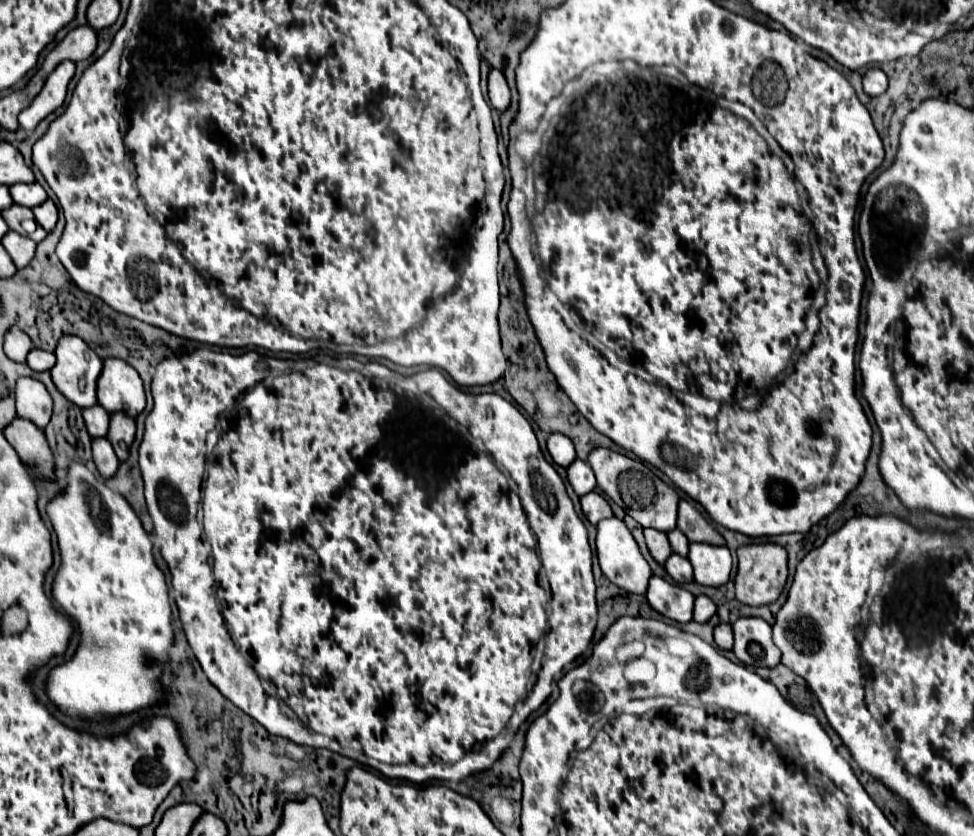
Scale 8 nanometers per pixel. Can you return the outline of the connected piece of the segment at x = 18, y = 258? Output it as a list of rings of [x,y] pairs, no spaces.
[[[8,231],[2,237],[2,245],[18,269],[24,269],[30,263],[30,259],[34,257],[34,249],[36,249],[36,243],[32,239],[28,239],[16,231]]]

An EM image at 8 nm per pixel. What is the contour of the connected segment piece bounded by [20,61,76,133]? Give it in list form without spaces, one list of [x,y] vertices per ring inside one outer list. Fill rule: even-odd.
[[[64,61],[62,65],[58,65],[58,69],[48,77],[42,93],[32,101],[28,109],[20,113],[20,127],[26,133],[32,133],[44,117],[48,117],[52,111],[56,111],[64,103],[66,89],[70,79],[74,77],[74,71],[76,71],[74,61]]]

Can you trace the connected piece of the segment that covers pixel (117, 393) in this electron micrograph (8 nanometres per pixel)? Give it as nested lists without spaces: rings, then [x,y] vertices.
[[[106,357],[104,369],[98,377],[98,403],[108,411],[122,411],[130,417],[142,413],[144,385],[138,371],[124,359]]]

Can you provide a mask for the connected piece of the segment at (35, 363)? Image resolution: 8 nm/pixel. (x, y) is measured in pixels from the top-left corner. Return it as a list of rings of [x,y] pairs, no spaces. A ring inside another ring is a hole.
[[[32,349],[26,357],[26,363],[34,371],[50,371],[56,363],[56,357],[54,357],[54,353],[48,353],[48,351],[42,351],[42,349]]]

